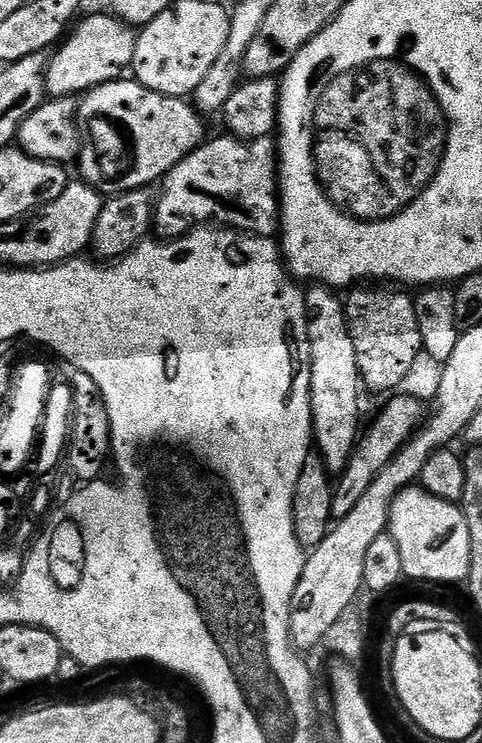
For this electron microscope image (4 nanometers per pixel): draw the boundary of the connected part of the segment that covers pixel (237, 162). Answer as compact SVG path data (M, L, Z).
M231 134L223 135L217 140L209 139L201 144L186 158L182 158L182 162L178 162L178 166L171 168L167 176L164 177L162 181L164 193L159 193L156 201L154 221L155 231L164 240L176 240L180 236L188 235L194 228L205 226L219 226L265 238L275 237L281 231L277 141L272 138L237 140Z

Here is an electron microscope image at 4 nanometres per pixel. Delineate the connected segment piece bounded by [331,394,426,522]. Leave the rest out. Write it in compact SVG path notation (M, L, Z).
M393 395L391 400L377 416L372 426L365 429L357 441L347 469L337 479L333 489L331 514L333 521L344 520L358 504L366 490L373 484L373 479L396 457L402 445L411 440L414 432L423 425L426 418L426 406L412 396Z

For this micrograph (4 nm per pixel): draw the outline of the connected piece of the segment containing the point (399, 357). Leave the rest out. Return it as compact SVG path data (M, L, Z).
M356 286L347 293L344 300L350 338L354 338L354 355L358 358L360 382L367 391L369 388L372 392L395 393L399 389L396 387L411 374L416 359L421 359L422 330L418 330L416 302L411 295L407 296L404 292L407 291L396 286Z

